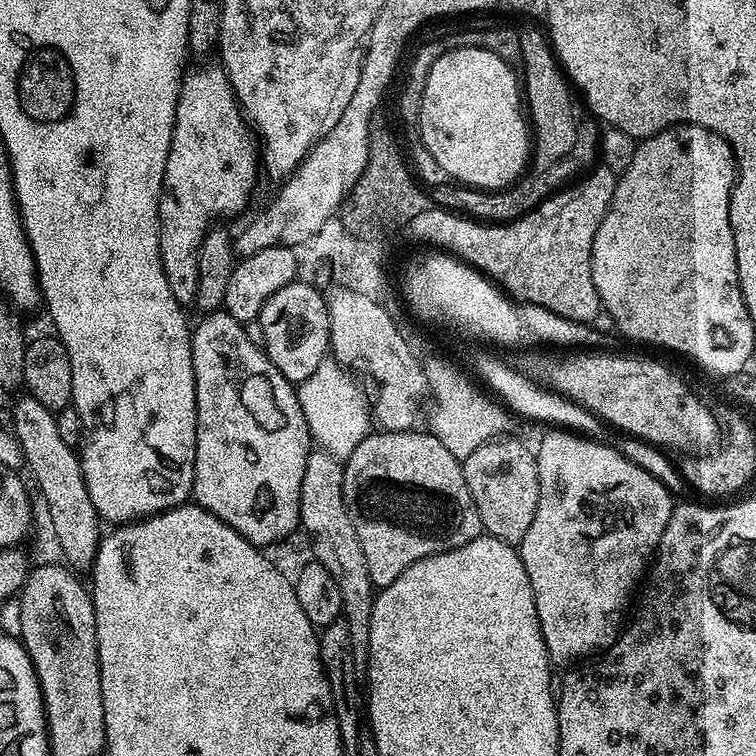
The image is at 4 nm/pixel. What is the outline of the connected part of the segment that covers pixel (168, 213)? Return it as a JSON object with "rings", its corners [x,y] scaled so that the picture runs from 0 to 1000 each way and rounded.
{"rings":[[[295,89],[259,90],[238,107],[235,140],[225,204],[220,209],[217,251],[212,255],[212,340],[220,373],[241,405],[255,401],[262,368],[262,341],[270,310],[290,286],[312,286],[328,270],[341,233],[341,190],[331,165],[312,135],[307,111]]]}

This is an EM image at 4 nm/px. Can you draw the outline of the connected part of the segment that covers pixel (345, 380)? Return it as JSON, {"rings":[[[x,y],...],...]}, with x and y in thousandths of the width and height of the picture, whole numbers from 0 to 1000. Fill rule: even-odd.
{"rings":[[[431,474],[423,480],[421,489],[415,489],[415,495],[410,495],[410,500],[405,500],[392,513],[392,525],[417,591],[422,597],[437,599],[443,608],[451,611],[468,601],[468,590],[474,590],[474,585],[487,577],[495,561],[489,529],[481,525],[470,500],[472,501],[456,483]]]}

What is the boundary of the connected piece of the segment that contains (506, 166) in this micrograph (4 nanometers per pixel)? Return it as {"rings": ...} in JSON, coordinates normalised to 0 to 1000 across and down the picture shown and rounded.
{"rings":[[[603,63],[569,87],[558,122],[553,175],[560,200],[571,205],[602,242],[624,251],[671,249],[701,212],[701,164],[690,142],[689,107],[656,69],[642,63]]]}

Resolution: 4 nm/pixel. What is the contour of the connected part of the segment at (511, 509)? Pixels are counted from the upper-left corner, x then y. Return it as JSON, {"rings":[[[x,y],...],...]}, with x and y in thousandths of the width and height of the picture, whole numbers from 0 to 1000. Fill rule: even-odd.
{"rings":[[[660,578],[632,591],[626,601],[618,603],[611,616],[618,646],[634,677],[636,697],[644,708],[659,710],[680,722],[694,709],[701,692],[706,688],[712,667],[712,624],[708,597],[701,590],[698,593],[693,586],[675,578]]]}

